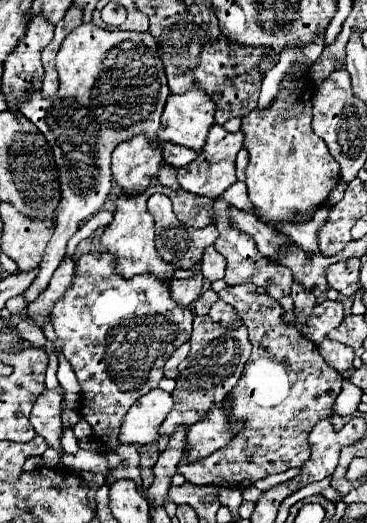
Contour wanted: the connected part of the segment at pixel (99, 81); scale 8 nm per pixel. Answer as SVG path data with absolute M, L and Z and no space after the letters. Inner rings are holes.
M81 23L75 27L67 39L61 43L61 49L57 53L57 71L59 71L59 91L53 97L41 95L41 91L29 93L25 99L21 99L19 111L33 123L37 129L45 135L47 143L53 149L53 157L59 171L59 185L61 185L61 201L56 210L56 227L43 261L39 265L39 275L33 281L33 285L23 293L27 301L35 301L39 293L49 285L49 279L53 271L59 267L61 259L65 257L65 245L71 239L71 235L93 215L101 209L105 199L111 193L113 177L111 177L111 153L121 143L131 139L135 133L151 135L151 139L157 139L157 127L159 117L163 113L165 101L169 97L167 77L163 63L157 53L157 41L153 41L153 35L137 33L137 31L105 31L93 23Z

